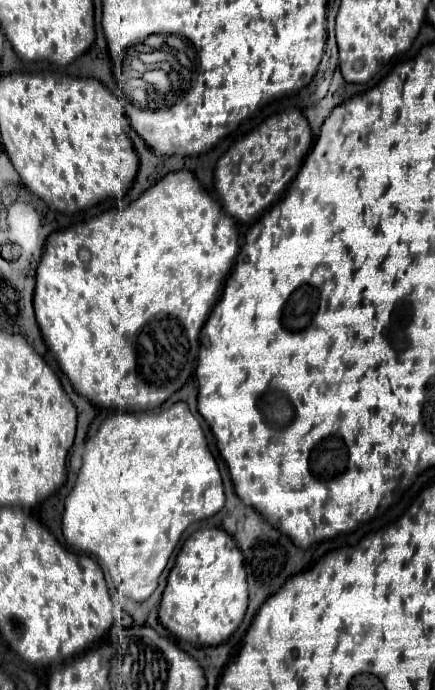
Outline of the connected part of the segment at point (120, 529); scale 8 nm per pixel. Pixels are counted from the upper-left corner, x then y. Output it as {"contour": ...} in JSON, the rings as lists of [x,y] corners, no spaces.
{"contour":[[[184,401],[155,412],[113,412],[98,433],[84,445],[84,463],[62,515],[62,533],[70,547],[90,551],[102,561],[116,589],[134,601],[148,599],[164,571],[174,547],[188,525],[214,517],[224,507],[224,485],[218,465],[208,451],[198,419]]]}

